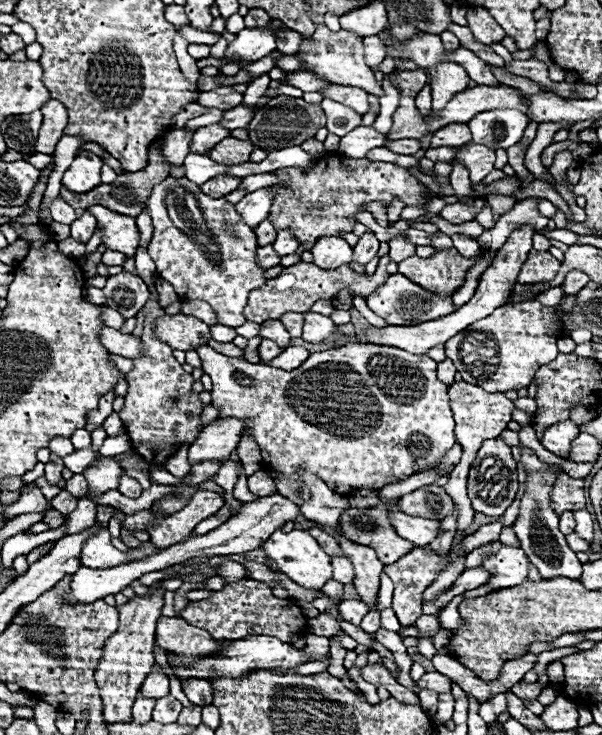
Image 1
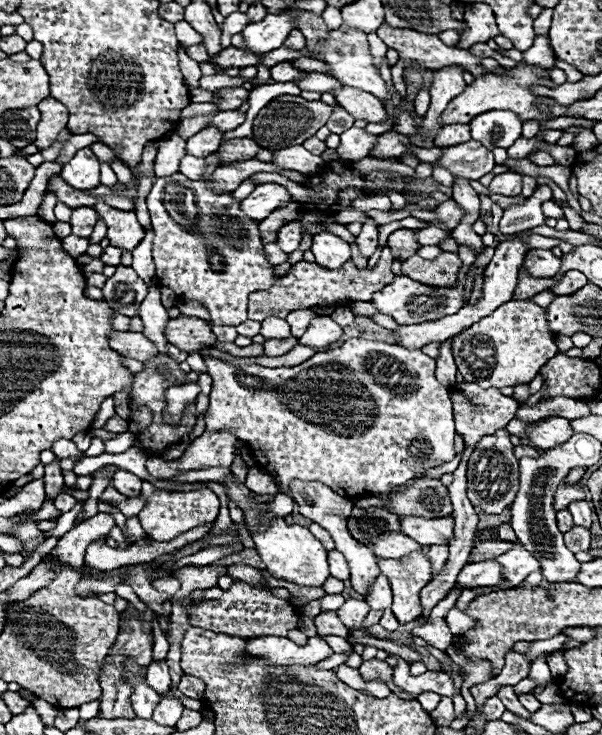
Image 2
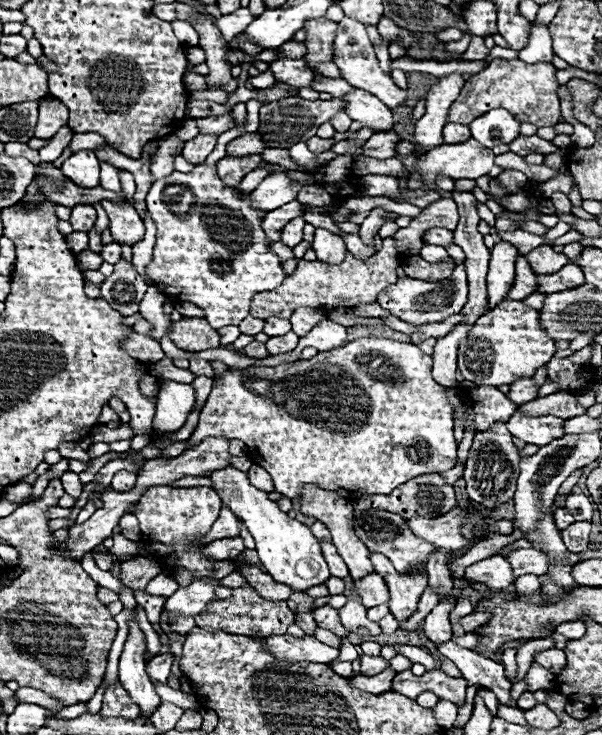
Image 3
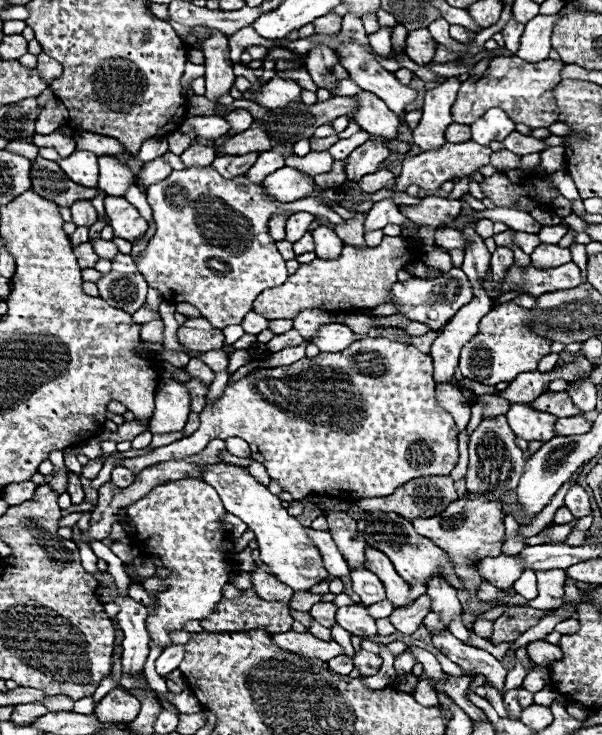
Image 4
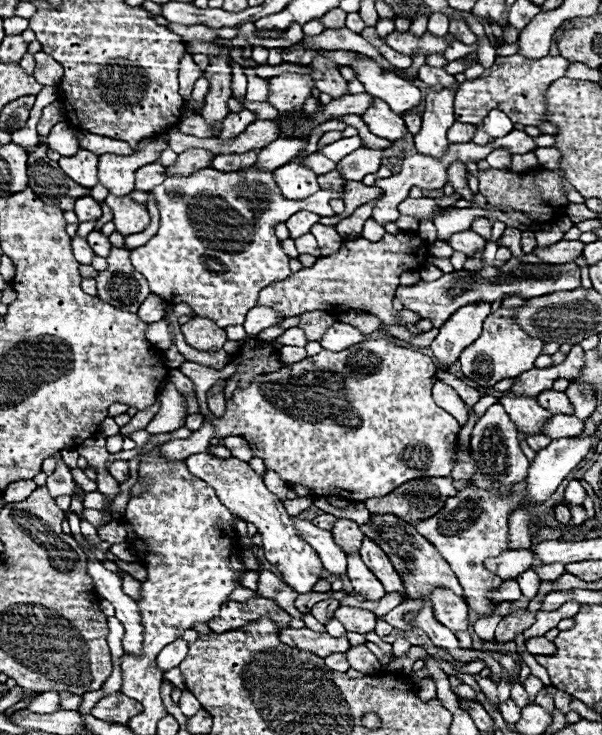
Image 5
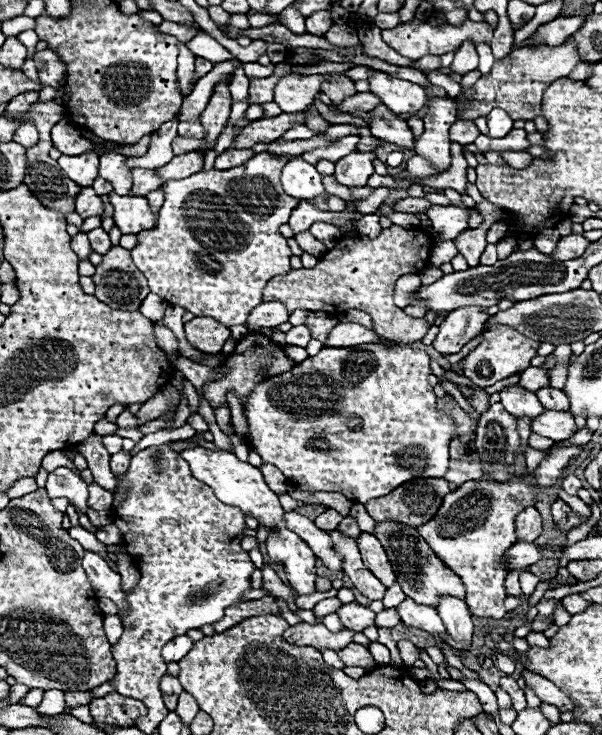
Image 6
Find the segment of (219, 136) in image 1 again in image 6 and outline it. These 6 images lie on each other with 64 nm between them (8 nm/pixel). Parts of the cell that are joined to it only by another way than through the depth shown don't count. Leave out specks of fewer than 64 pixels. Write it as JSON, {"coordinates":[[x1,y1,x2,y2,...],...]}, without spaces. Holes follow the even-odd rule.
{"coordinates":[[188,152,188,154,182,154,182,156,174,156,168,164,156,168,156,174,160,176,162,182,180,180,180,178,188,178,188,176,200,172,202,164,204,164,202,154]]}

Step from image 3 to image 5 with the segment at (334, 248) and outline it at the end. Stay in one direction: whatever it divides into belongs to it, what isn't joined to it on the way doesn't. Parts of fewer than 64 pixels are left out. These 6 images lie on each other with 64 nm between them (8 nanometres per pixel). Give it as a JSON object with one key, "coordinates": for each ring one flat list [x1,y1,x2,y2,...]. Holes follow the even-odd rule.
{"coordinates":[[316,224,316,226,312,226,310,234,314,234,314,236,316,236,316,240,318,240,318,244,320,244,322,254,332,254,332,250,338,250,338,248,340,248,342,238,338,236,338,232,336,232,336,228,334,228,334,226]]}

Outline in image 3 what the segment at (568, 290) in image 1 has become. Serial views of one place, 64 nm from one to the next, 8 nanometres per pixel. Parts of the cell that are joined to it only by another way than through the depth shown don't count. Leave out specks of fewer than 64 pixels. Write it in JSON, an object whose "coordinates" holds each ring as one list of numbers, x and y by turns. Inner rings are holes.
{"coordinates":[[566,264,554,274,536,274,536,280,538,280,536,292,540,294,570,290,586,283,584,274,580,274,580,268,576,264]]}

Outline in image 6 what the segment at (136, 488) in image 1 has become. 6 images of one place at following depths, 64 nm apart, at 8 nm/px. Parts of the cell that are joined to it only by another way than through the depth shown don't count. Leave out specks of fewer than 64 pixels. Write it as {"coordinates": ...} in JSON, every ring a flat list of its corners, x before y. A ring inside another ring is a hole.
{"coordinates":[[124,450,112,454,110,466,112,466,112,472,114,474,124,474,124,470,128,470,128,466,130,466,130,454,124,452]]}

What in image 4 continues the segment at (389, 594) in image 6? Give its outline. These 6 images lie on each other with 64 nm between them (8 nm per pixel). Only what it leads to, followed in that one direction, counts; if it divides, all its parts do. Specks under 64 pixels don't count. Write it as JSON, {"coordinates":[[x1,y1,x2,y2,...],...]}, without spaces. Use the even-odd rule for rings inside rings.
{"coordinates":[[382,600,382,602,378,602,378,604,372,604,368,610,370,610,370,616,372,616,374,620,380,620,380,618,388,618,388,614,392,614,394,604,392,604,390,600]]}

